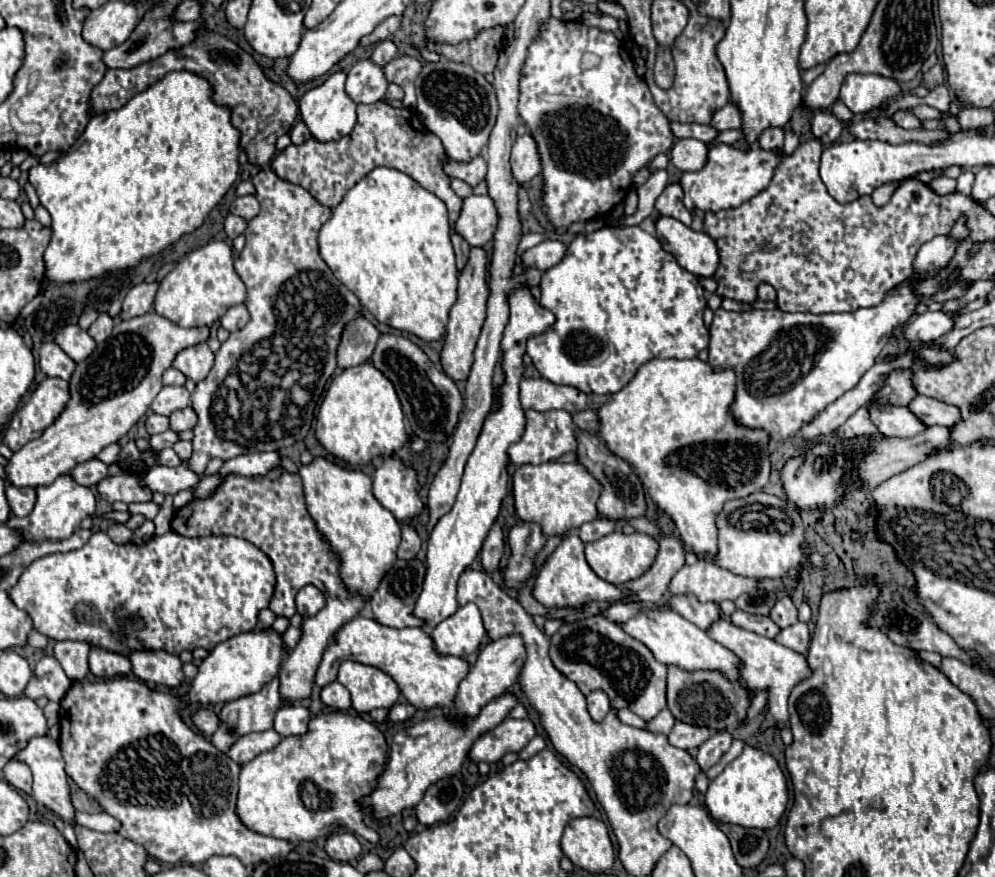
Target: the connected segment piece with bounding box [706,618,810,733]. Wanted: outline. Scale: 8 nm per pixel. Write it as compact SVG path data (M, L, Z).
M718 618L716 622L712 622L712 626L706 630L706 634L738 656L738 660L740 660L740 678L744 680L744 684L750 690L762 690L762 688L770 690L769 710L760 726L760 732L763 733L773 726L776 726L776 728L790 728L790 724L788 724L788 696L790 696L790 690L800 680L810 676L810 668L806 664L806 658L802 654L782 646L782 644L776 644L774 640L770 640L766 636L760 636L760 634L748 632L744 628L738 628L726 618Z

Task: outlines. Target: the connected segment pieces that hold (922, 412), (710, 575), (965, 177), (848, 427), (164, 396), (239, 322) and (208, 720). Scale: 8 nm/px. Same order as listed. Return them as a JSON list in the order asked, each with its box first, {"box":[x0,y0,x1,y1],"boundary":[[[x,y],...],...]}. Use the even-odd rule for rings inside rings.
[{"box":[908,394,960,428],"boundary":[[[920,394],[908,404],[908,410],[926,426],[938,424],[938,426],[950,428],[960,420],[960,412],[956,406],[950,406],[936,398],[928,398]]]},{"box":[668,560,758,604],"boundary":[[[698,560],[692,566],[682,566],[668,590],[672,594],[694,594],[700,602],[720,604],[722,600],[736,600],[740,594],[756,590],[758,582],[758,578],[738,576],[716,564]]]},{"box":[956,170,974,196],"boundary":[[[964,170],[964,172],[958,176],[958,186],[956,186],[956,190],[958,190],[958,192],[962,192],[962,194],[966,194],[966,196],[970,196],[972,182],[974,182],[974,172]]]},{"box":[838,406,876,438],"boundary":[[[862,406],[856,414],[852,414],[840,428],[838,428],[838,436],[842,438],[856,438],[856,436],[876,436],[876,428],[872,426],[866,406]]]},{"box":[150,386,190,416],"boundary":[[[162,386],[150,408],[156,414],[170,416],[174,410],[182,410],[186,406],[190,406],[190,392],[184,386]]]},{"box":[220,304,250,332],"boundary":[[[244,304],[232,306],[232,308],[220,318],[222,326],[224,326],[228,332],[236,332],[236,330],[240,330],[242,326],[246,326],[248,320],[250,320],[250,314],[248,314],[248,310],[246,310]]]},{"box":[194,708,218,734],"boundary":[[[202,708],[194,714],[194,724],[204,732],[204,734],[214,734],[218,730],[218,714],[212,708]]]}]

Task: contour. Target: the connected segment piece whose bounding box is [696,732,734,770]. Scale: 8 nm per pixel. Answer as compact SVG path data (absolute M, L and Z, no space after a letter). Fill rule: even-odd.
M718 732L714 736L710 736L702 746L698 746L698 752L696 752L696 762L702 770L708 770L710 766L714 766L722 754L728 752L730 744L732 744L732 734L730 732Z

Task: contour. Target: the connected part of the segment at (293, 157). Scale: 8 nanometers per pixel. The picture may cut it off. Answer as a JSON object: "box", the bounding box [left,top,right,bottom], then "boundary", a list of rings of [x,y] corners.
{"box":[270,100,462,226],"boundary":[[[380,100],[376,104],[358,104],[358,122],[348,136],[326,144],[320,144],[314,138],[302,146],[290,144],[284,152],[274,156],[270,170],[282,180],[308,190],[322,206],[336,208],[346,190],[354,186],[354,182],[362,180],[372,168],[396,168],[412,176],[412,180],[416,180],[422,188],[434,192],[448,206],[450,224],[454,226],[462,208],[462,200],[452,192],[450,178],[442,170],[444,158],[446,154],[442,142],[426,130],[416,110],[392,108]]]}

